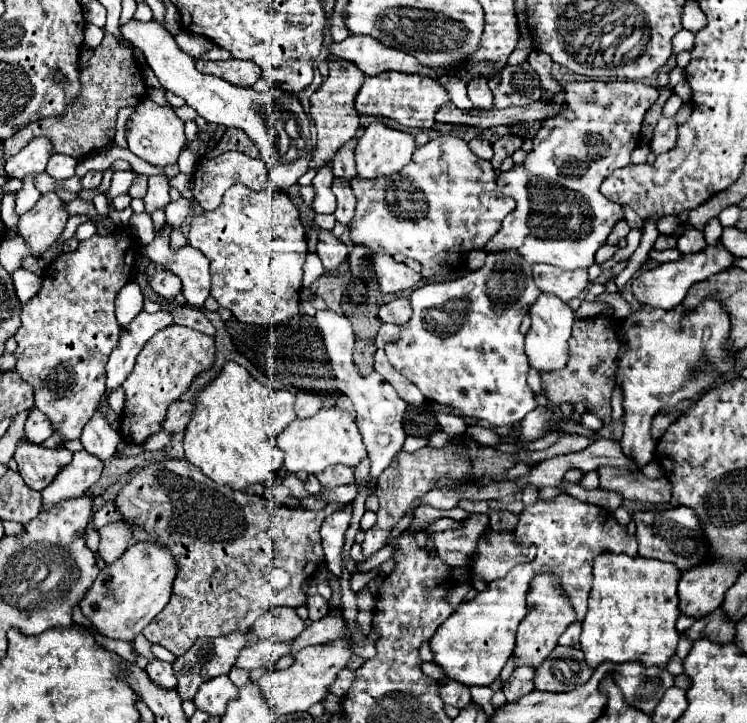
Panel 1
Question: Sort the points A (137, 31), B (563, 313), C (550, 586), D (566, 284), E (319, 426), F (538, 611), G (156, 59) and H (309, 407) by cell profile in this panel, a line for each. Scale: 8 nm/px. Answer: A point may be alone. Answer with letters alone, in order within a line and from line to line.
A G
B
C F
D
E
H

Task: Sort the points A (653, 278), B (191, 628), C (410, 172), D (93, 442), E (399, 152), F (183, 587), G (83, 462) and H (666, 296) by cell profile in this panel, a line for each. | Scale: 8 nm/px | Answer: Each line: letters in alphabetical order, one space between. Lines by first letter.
A H
B F
C
D
E
G

